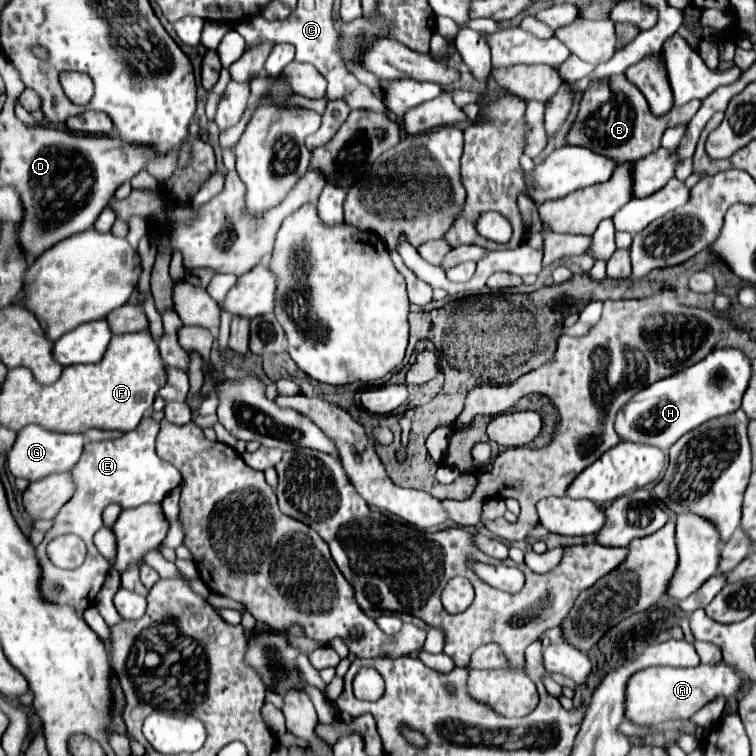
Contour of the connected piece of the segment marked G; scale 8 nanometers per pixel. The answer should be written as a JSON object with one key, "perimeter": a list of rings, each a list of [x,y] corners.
{"perimeter":[[[28,425],[18,433],[16,443],[14,443],[12,451],[8,453],[8,469],[14,477],[22,477],[26,481],[38,481],[52,473],[66,473],[78,463],[82,447],[84,447],[82,435],[52,433],[38,425]]]}

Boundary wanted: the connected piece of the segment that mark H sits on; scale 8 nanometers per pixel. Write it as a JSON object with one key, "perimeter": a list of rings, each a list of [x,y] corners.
{"perimeter":[[[714,349],[700,363],[640,389],[616,415],[616,433],[622,441],[654,445],[666,451],[682,435],[702,423],[740,409],[750,375],[750,359],[742,351]]]}

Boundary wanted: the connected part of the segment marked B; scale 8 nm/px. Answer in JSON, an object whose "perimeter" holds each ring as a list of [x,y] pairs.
{"perimeter":[[[614,75],[602,81],[594,81],[580,97],[580,109],[578,115],[566,135],[568,145],[578,145],[592,149],[594,153],[600,153],[616,165],[632,159],[640,159],[660,147],[660,139],[666,129],[684,125],[692,119],[696,113],[696,103],[686,103],[684,107],[672,107],[666,115],[662,117],[652,117],[652,111],[642,97],[640,89],[632,85],[624,75]]]}

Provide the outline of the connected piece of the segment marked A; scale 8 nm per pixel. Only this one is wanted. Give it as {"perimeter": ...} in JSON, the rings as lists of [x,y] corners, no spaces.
{"perimeter":[[[726,663],[718,665],[698,665],[694,669],[676,669],[676,667],[648,667],[634,673],[626,683],[626,719],[654,727],[658,723],[690,719],[698,709],[702,709],[716,695],[736,695],[744,685],[744,675],[732,669]]]}

